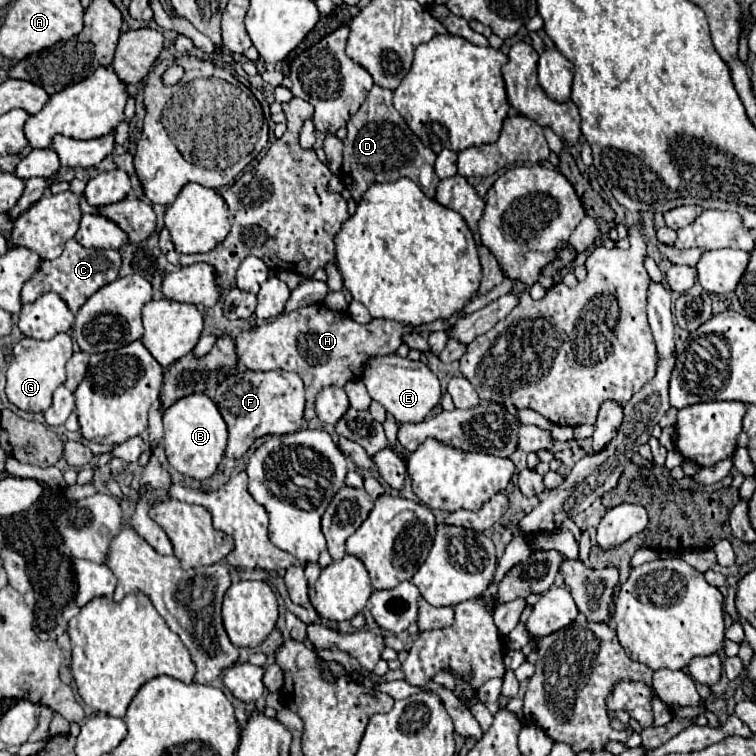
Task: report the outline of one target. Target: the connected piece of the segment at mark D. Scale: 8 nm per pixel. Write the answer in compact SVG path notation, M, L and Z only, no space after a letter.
M375 84L357 114L351 116L351 120L347 122L349 134L343 140L341 178L343 184L351 190L355 202L361 200L363 192L371 186L371 182L393 182L403 176L417 182L419 168L423 164L435 164L433 150L425 148L421 140L409 130L405 120L393 108L391 98L391 90Z

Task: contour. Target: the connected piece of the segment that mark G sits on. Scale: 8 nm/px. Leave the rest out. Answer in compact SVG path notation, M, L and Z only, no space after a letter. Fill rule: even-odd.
M57 334L51 340L23 338L13 346L13 360L7 368L7 388L5 394L11 404L27 412L45 412L51 406L51 396L57 386L65 382L65 364L71 358L71 338L69 334Z

